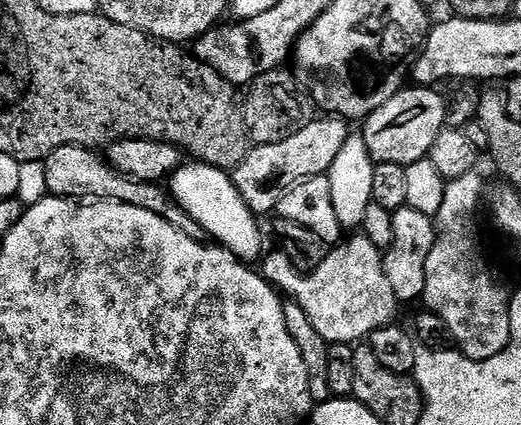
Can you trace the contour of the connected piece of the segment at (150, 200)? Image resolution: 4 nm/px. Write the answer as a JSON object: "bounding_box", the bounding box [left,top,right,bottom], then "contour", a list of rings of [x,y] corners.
{"bounding_box":[44,146,210,243],"contour":[[[59,146],[44,161],[47,170],[47,190],[51,196],[66,198],[92,198],[94,200],[122,200],[131,206],[139,206],[148,210],[150,214],[159,214],[167,222],[174,224],[187,238],[195,238],[195,242],[206,243],[210,239],[207,230],[183,210],[168,191],[161,189],[160,183],[148,184],[142,180],[135,180],[131,176],[124,176],[116,172],[104,155],[98,154],[92,148],[83,146]]]}

